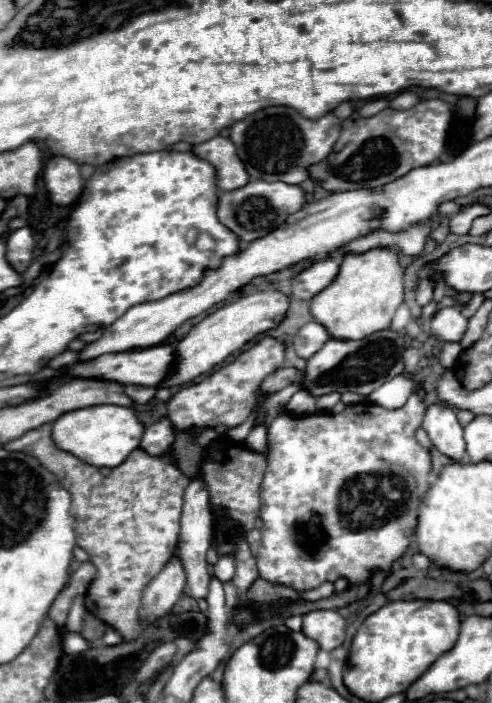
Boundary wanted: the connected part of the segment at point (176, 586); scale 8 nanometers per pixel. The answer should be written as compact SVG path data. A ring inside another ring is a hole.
M173 554L171 562L151 580L151 584L143 592L141 620L149 624L159 616L167 614L173 608L173 604L181 598L185 584L187 576L183 570L183 562L177 554Z

